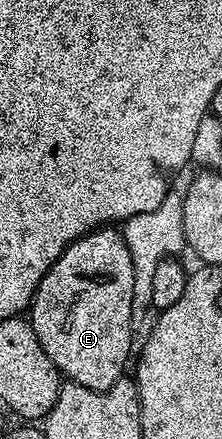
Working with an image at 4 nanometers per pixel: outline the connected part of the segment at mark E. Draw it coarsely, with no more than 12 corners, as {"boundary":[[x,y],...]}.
{"boundary":[[122,231],[73,241],[29,319],[70,383],[98,392],[131,356]]}

